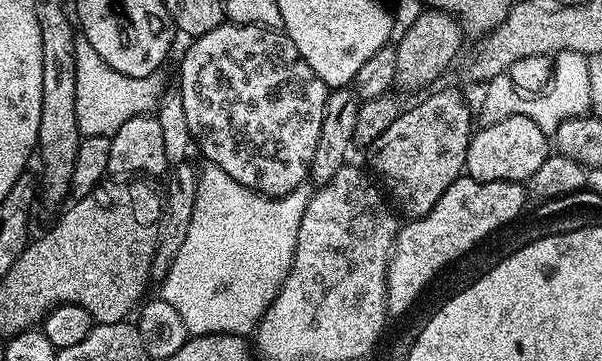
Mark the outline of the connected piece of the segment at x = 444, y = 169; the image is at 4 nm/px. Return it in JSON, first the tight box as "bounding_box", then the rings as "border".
{"bounding_box":[372,89,471,218],"border":[[[442,89],[424,98],[411,109],[409,106],[399,115],[396,123],[384,131],[384,135],[374,140],[372,146],[377,180],[389,200],[399,210],[402,208],[407,218],[428,215],[440,195],[455,179],[463,176],[471,136],[470,113],[450,89]]]}

